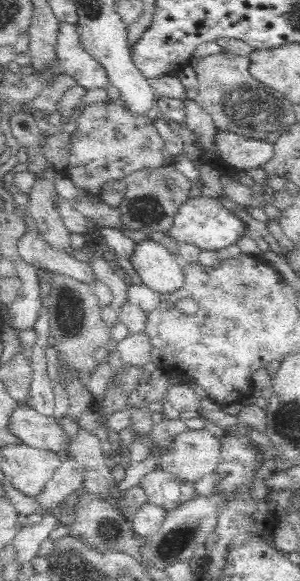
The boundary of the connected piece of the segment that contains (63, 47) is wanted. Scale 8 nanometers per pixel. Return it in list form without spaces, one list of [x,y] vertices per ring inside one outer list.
[[[60,22],[55,52],[63,73],[72,77],[76,85],[87,90],[110,85],[104,66],[81,46],[75,25]]]

